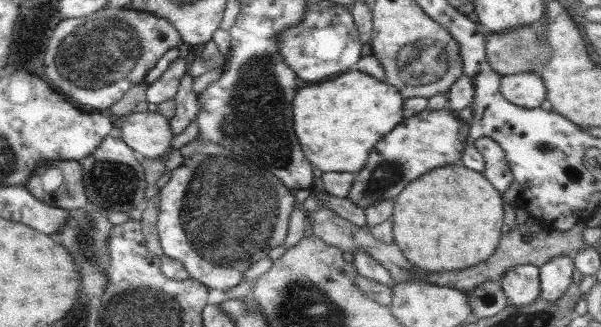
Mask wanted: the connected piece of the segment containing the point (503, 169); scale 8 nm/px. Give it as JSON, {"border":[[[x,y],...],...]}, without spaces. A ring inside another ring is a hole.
{"border":[[[481,137],[475,141],[475,150],[485,161],[483,175],[491,181],[491,185],[497,191],[503,194],[514,180],[510,163],[503,147],[489,137]]]}

